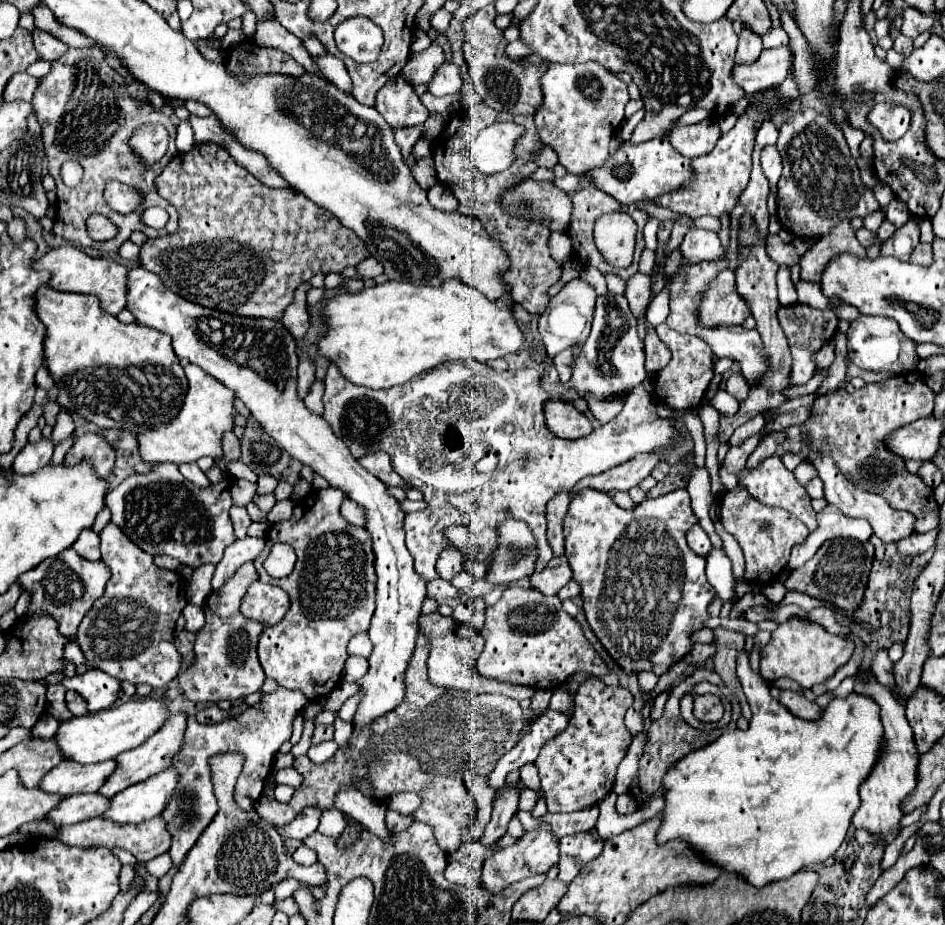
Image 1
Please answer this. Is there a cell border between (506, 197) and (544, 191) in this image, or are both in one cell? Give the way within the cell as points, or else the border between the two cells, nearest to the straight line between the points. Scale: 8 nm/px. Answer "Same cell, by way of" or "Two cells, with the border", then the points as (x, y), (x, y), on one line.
Same cell, by way of (525, 196)

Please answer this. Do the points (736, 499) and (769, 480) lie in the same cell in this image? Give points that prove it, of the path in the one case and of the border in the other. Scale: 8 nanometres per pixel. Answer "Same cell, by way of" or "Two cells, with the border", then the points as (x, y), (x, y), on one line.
Two cells, with the border (738, 485), (741, 485), (742, 489), (750, 494), (750, 497), (767, 506), (787, 510), (787, 512), (801, 520), (803, 524)

